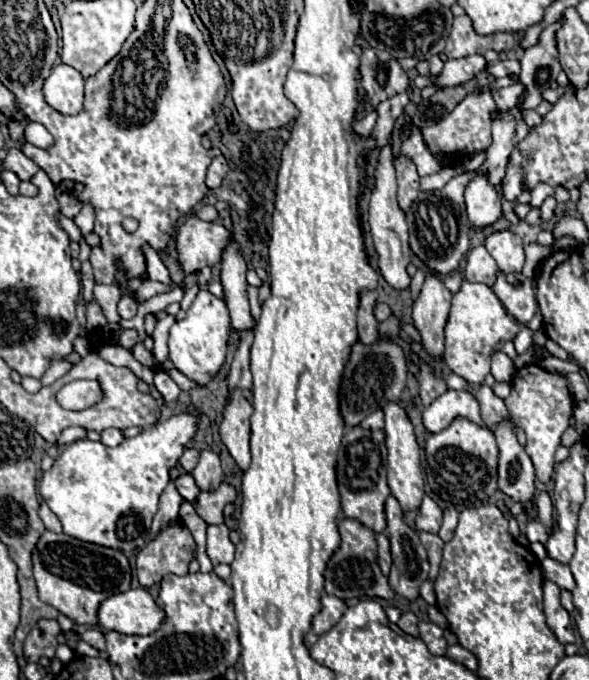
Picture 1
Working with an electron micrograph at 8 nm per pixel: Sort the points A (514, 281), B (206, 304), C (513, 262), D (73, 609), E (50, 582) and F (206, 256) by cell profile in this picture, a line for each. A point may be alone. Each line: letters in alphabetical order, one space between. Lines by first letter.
A
B
C
D E
F

